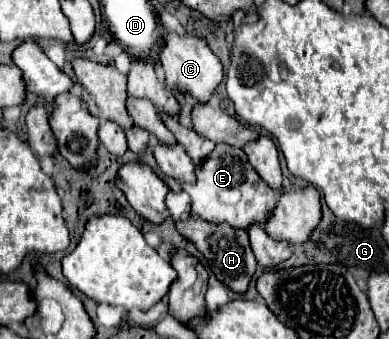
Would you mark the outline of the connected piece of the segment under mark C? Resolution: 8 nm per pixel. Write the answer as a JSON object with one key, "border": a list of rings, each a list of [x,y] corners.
{"border":[[[164,33],[164,47],[160,51],[160,61],[166,73],[166,85],[174,91],[186,91],[190,93],[196,103],[200,101],[202,105],[208,103],[212,99],[212,95],[216,93],[218,85],[224,79],[224,69],[220,59],[208,49],[206,41],[200,37],[178,37],[174,33]]]}

